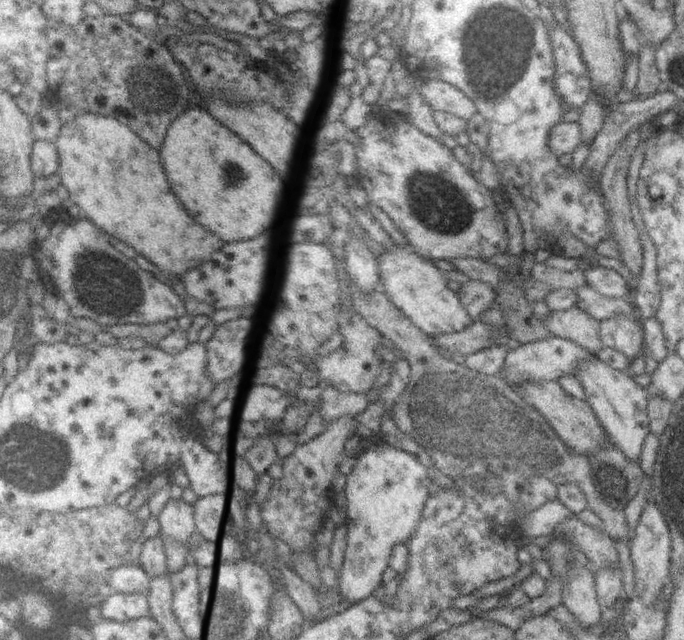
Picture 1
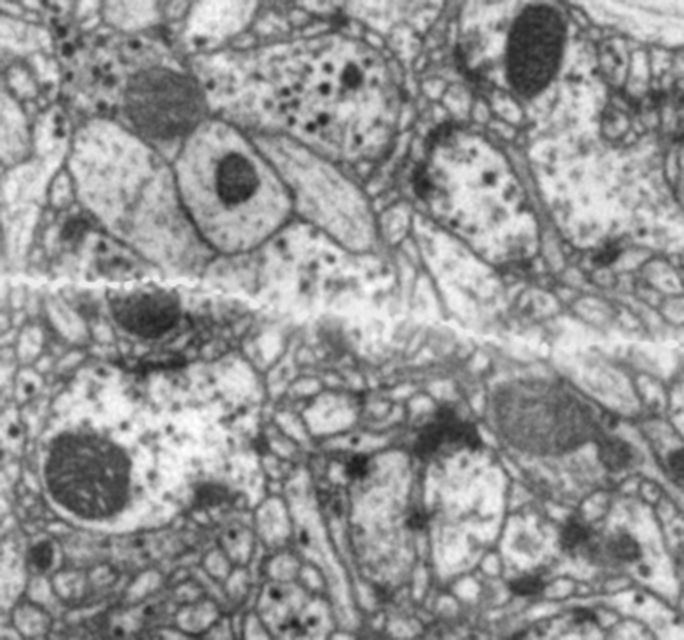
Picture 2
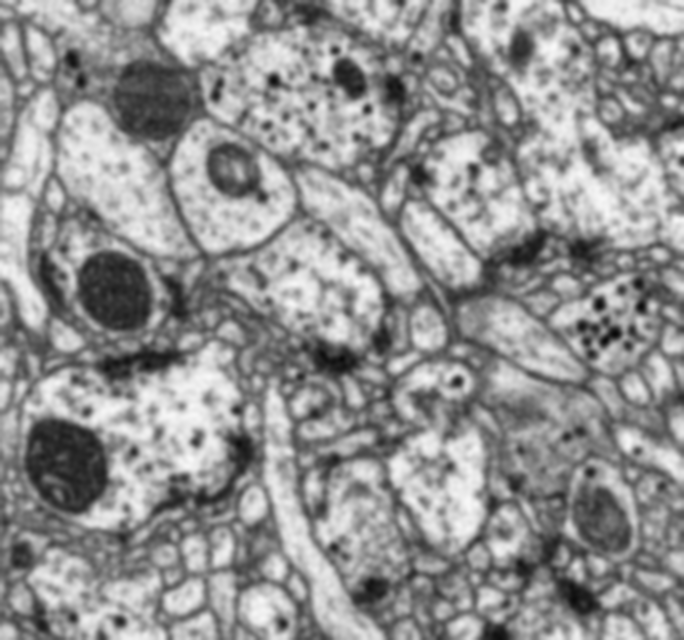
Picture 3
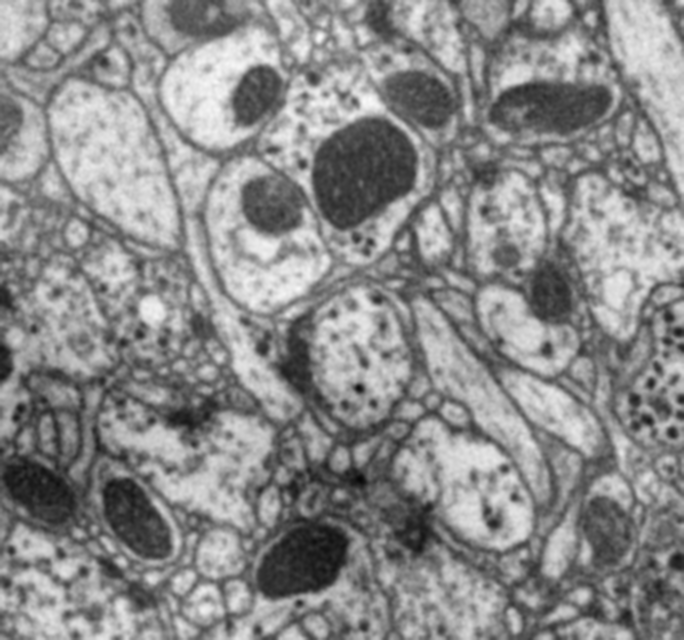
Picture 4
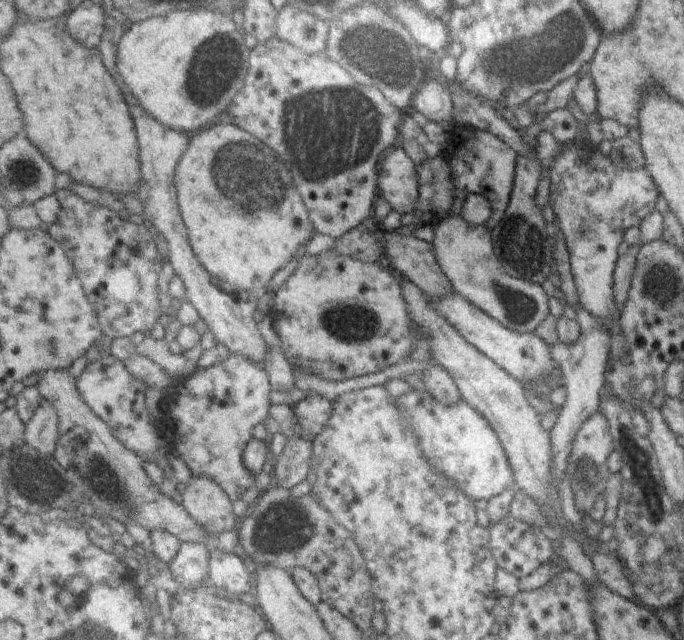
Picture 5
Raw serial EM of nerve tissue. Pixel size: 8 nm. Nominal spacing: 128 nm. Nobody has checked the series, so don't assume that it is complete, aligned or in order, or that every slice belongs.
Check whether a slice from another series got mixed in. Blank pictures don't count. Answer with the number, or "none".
none

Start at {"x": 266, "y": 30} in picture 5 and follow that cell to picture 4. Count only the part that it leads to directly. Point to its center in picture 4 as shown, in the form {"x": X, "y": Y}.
{"x": 295, "y": 32}

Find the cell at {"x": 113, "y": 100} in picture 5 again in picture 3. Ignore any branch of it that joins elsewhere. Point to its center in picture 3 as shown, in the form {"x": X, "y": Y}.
{"x": 108, "y": 172}

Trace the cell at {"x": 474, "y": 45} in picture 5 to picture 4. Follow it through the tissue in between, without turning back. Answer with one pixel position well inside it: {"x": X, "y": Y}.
{"x": 552, "y": 90}

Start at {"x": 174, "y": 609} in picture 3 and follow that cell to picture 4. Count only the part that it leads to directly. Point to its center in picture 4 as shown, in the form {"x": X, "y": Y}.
{"x": 205, "y": 606}

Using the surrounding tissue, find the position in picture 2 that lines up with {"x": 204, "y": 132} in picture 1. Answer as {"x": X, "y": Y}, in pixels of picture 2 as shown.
{"x": 210, "y": 142}

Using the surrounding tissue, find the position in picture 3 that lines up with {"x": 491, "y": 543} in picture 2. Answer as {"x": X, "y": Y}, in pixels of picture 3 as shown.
{"x": 473, "y": 533}

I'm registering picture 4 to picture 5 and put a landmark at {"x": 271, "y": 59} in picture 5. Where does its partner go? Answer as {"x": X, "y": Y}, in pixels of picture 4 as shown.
{"x": 305, "y": 96}

